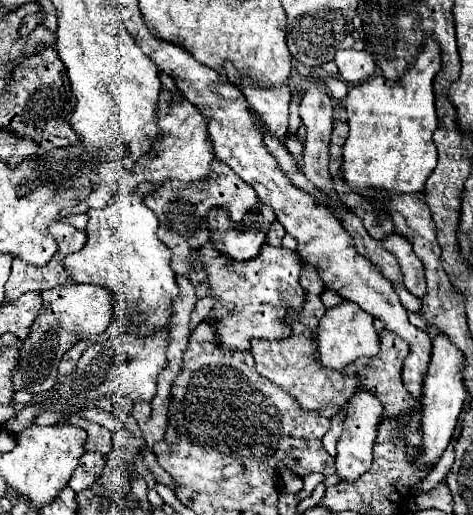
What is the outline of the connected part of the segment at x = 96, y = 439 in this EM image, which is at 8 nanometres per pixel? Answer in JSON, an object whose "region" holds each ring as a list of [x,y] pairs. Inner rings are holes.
{"region":[[[73,416],[71,420],[73,424],[77,424],[79,428],[83,428],[87,432],[87,442],[85,442],[85,450],[91,452],[99,452],[99,454],[107,454],[113,446],[113,438],[111,438],[111,430],[107,430],[105,426],[99,426],[95,422],[87,422],[79,416]]]}

